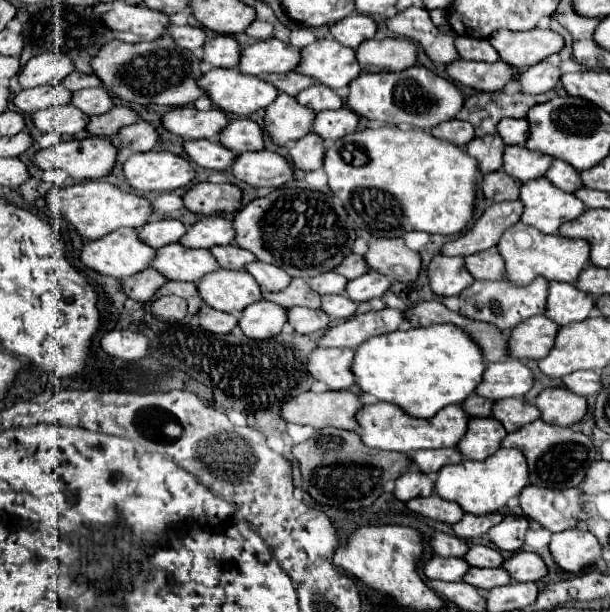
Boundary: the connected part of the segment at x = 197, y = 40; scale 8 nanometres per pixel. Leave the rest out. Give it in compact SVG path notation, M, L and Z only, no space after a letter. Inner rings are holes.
M171 25L169 31L167 31L175 43L183 49L189 49L189 51L197 51L205 45L207 41L207 35L205 35L205 29L201 27L191 27L191 25L185 25L185 27L177 27L177 25Z

